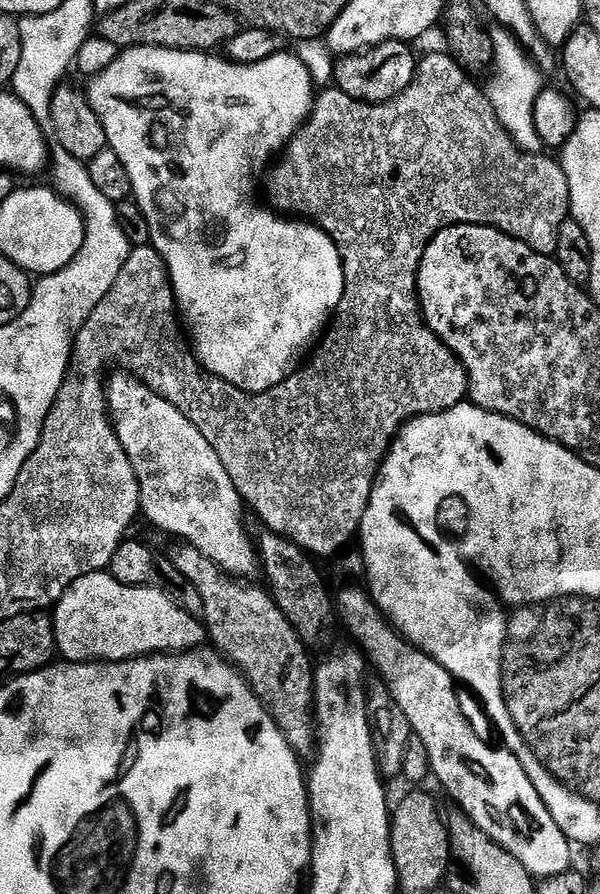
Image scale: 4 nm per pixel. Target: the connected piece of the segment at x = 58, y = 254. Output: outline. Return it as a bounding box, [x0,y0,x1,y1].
[10,186,89,278]

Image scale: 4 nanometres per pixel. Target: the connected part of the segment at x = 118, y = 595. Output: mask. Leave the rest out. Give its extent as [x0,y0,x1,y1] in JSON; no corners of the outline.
[57,572,206,663]

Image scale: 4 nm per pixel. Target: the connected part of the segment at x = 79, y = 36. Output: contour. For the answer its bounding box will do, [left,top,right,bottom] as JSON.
[12,8,94,124]

